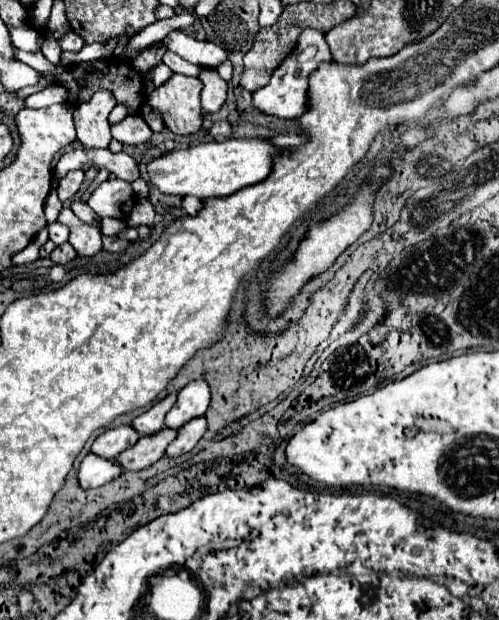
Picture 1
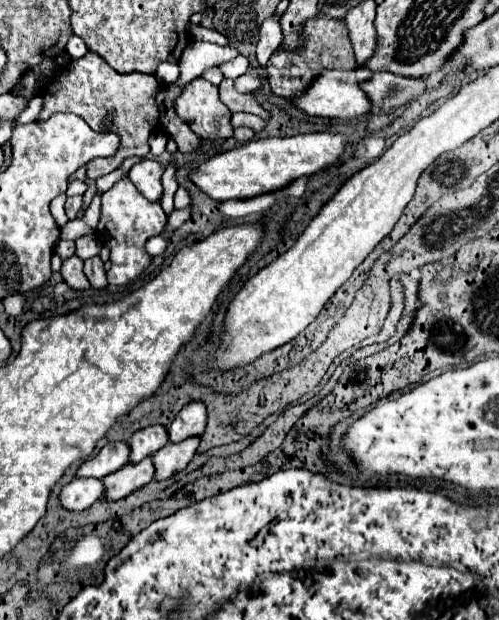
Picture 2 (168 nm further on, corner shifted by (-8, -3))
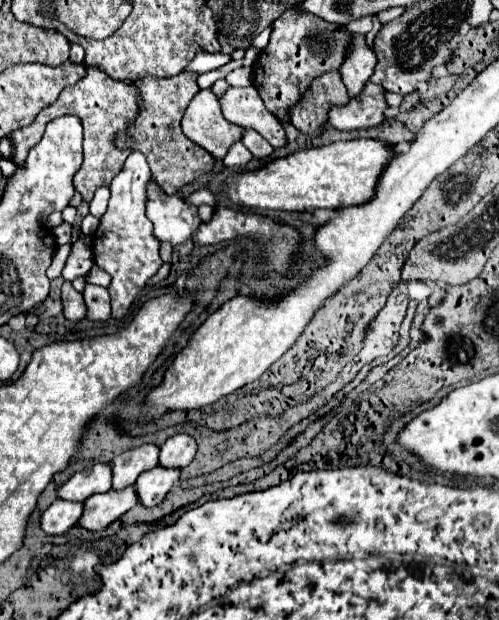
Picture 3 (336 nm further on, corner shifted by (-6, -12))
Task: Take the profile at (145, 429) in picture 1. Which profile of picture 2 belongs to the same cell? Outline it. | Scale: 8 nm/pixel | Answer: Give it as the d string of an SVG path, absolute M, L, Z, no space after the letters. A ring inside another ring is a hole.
M150 425L146 429L136 431L128 443L130 443L130 449L132 449L130 461L136 463L136 461L142 461L148 455L154 455L158 449L168 445L170 439L168 439L168 431L166 431L164 425Z

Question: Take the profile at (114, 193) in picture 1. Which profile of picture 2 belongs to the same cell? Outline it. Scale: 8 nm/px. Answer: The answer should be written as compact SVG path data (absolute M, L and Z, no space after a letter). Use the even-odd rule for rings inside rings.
M128 177L118 181L112 189L102 195L102 215L96 227L96 237L100 243L110 247L110 261L112 267L108 271L108 283L112 285L126 285L128 281L136 279L146 265L150 263L150 255L144 249L144 243L152 235L160 235L166 225L166 213L158 203L152 203L140 195L140 191L132 185Z

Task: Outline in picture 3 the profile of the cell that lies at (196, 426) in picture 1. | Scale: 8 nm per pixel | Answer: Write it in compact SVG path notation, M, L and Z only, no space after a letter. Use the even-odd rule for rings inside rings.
M160 466L144 472L142 476L138 476L134 484L134 490L138 492L138 502L144 508L158 506L168 494L168 490L172 488L172 484L178 480L178 476L180 476L180 470L168 470Z

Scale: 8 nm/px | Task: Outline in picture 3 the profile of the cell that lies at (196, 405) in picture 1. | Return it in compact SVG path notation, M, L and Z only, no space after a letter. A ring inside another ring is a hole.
M176 434L172 438L168 438L162 446L160 446L160 460L158 466L162 468L184 468L192 462L196 454L196 442L192 436L188 434Z

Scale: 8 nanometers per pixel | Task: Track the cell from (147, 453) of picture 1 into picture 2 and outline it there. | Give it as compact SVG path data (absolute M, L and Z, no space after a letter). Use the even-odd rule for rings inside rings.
M152 457L142 459L140 463L128 463L120 471L114 471L112 475L106 475L102 479L104 481L104 487L106 487L104 497L108 501L122 499L122 497L130 495L132 491L144 487L152 479L154 479L154 463L152 463Z

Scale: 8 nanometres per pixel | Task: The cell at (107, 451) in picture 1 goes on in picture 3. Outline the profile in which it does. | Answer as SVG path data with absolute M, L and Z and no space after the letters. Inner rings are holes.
M94 464L86 470L76 472L60 490L58 498L70 502L84 502L92 494L108 492L112 488L110 480L110 466L108 464Z

